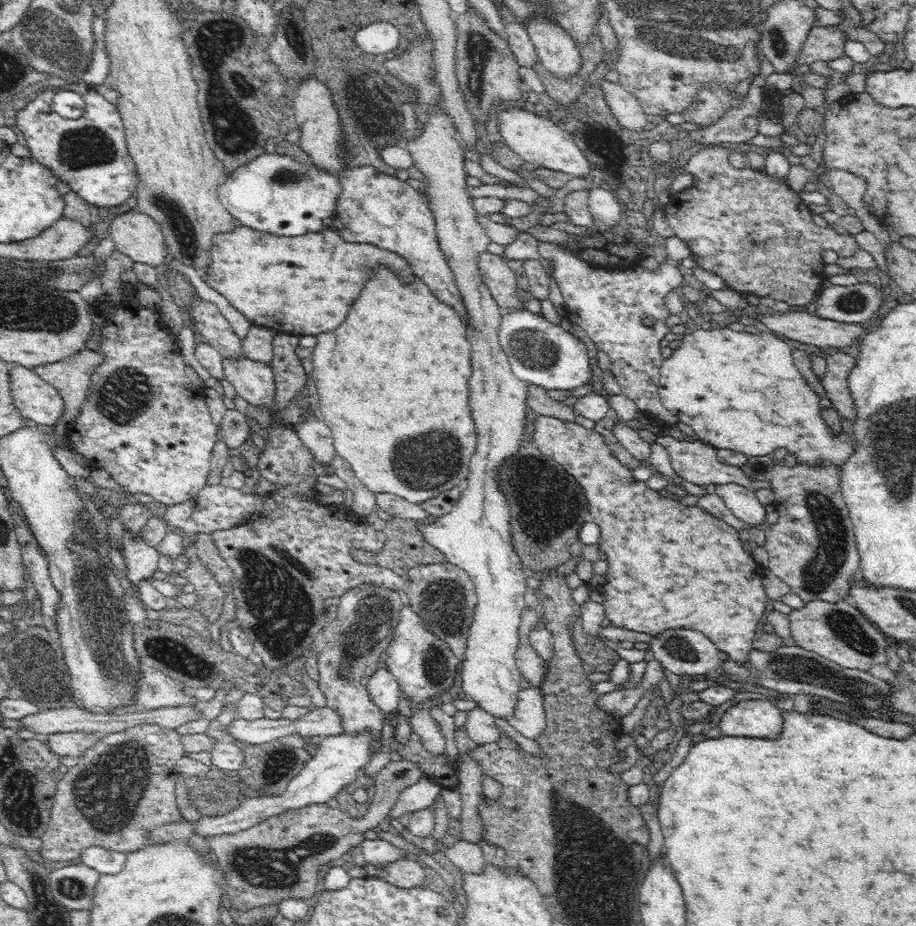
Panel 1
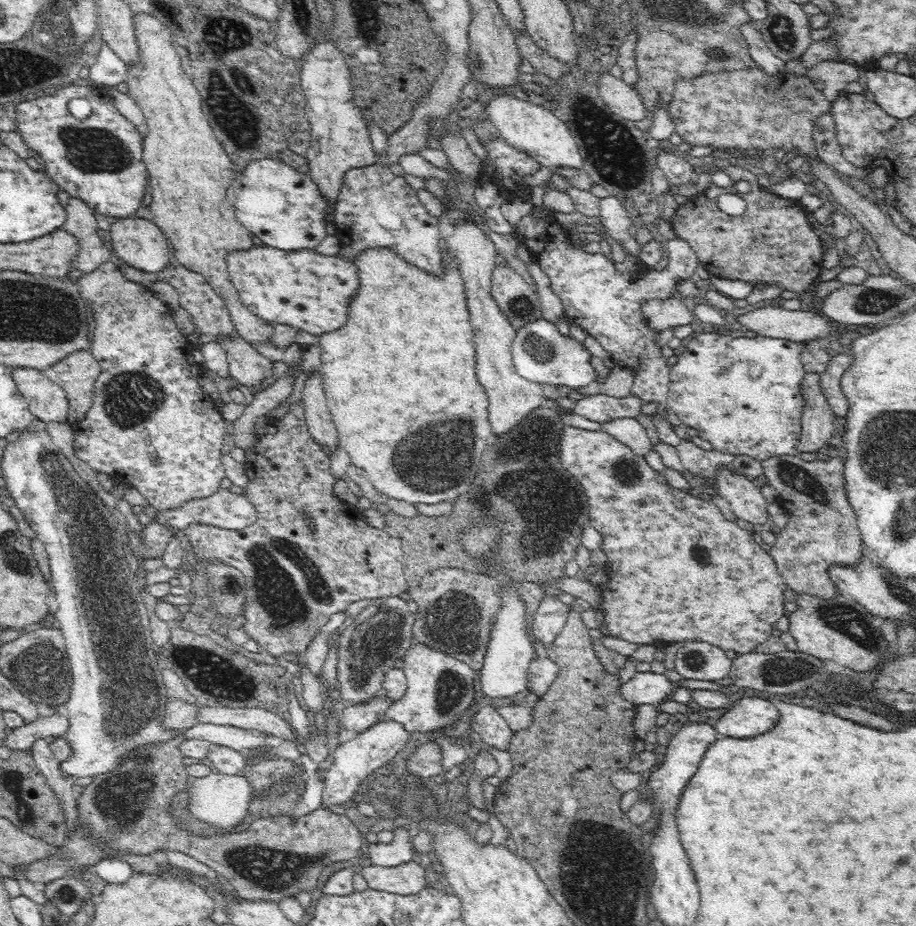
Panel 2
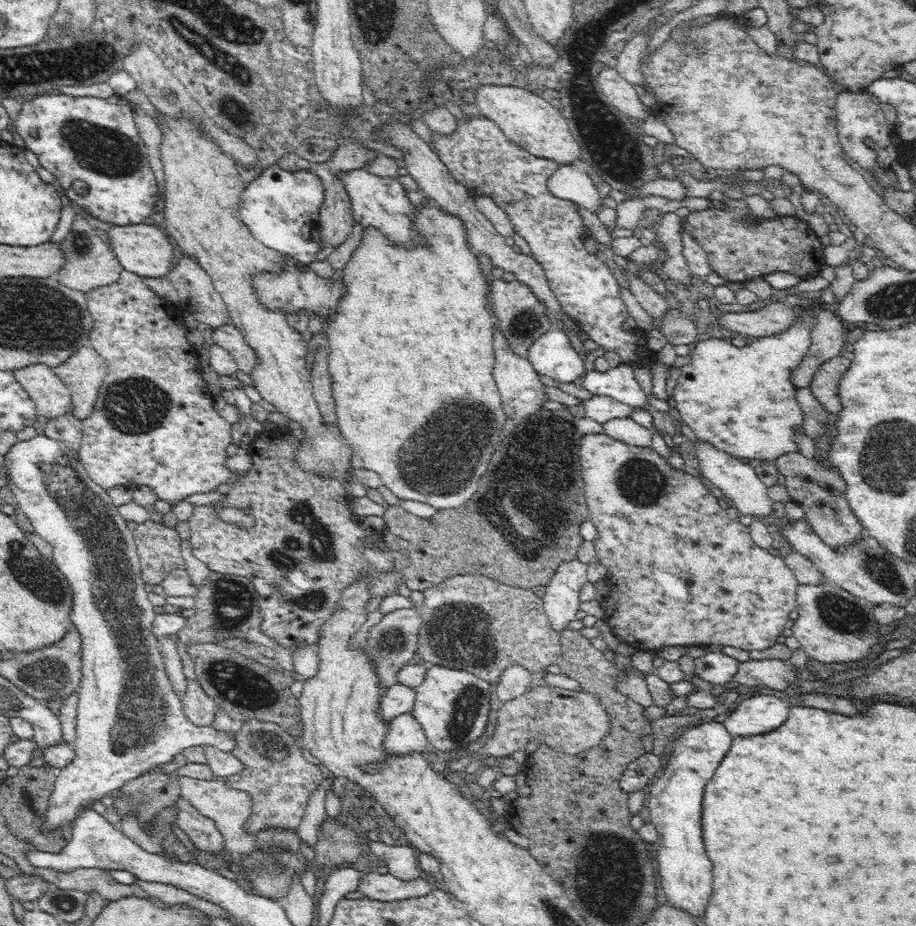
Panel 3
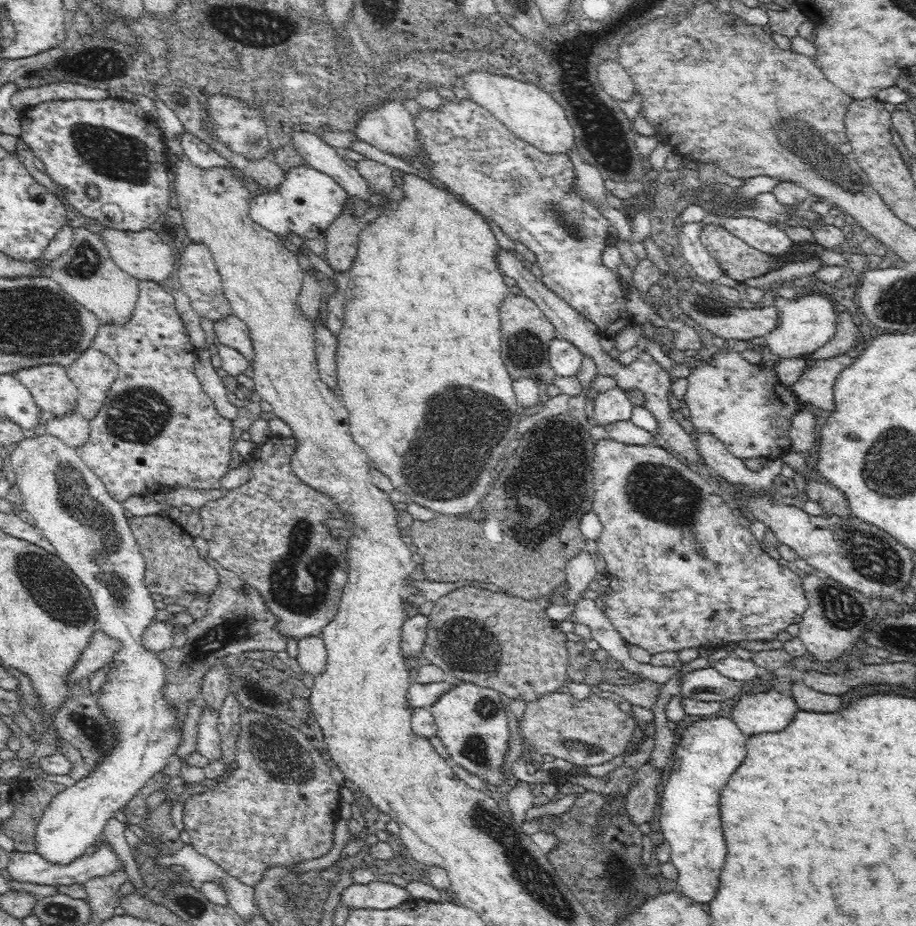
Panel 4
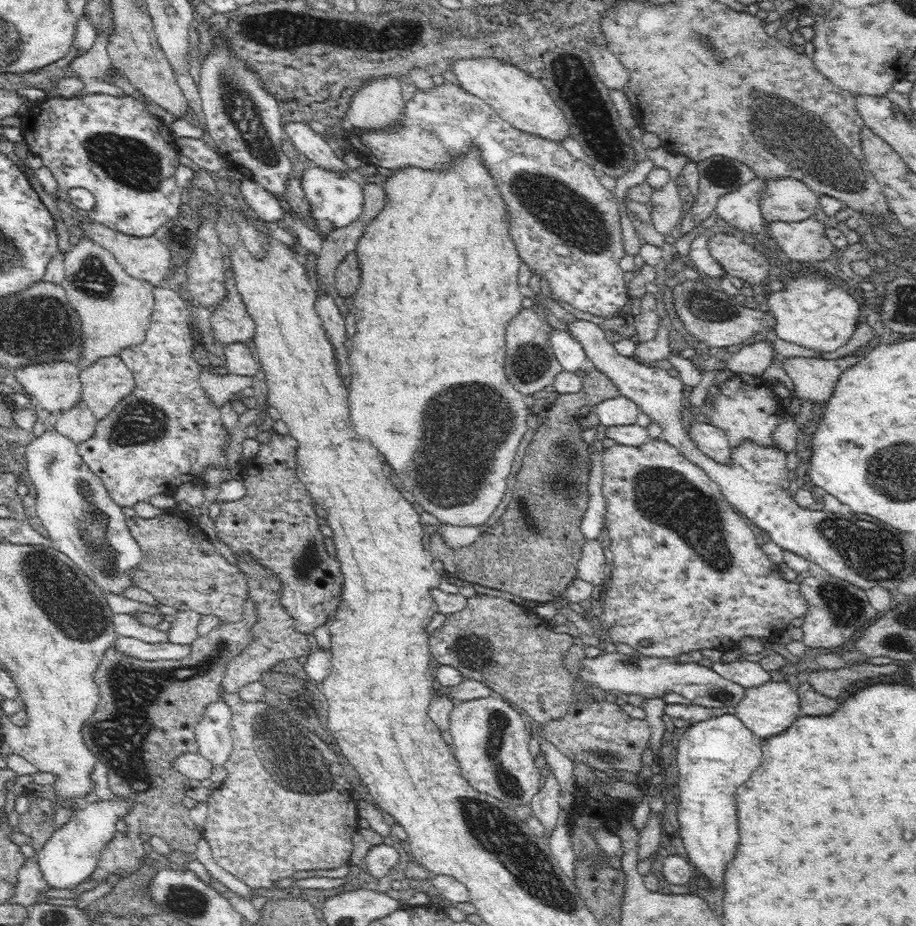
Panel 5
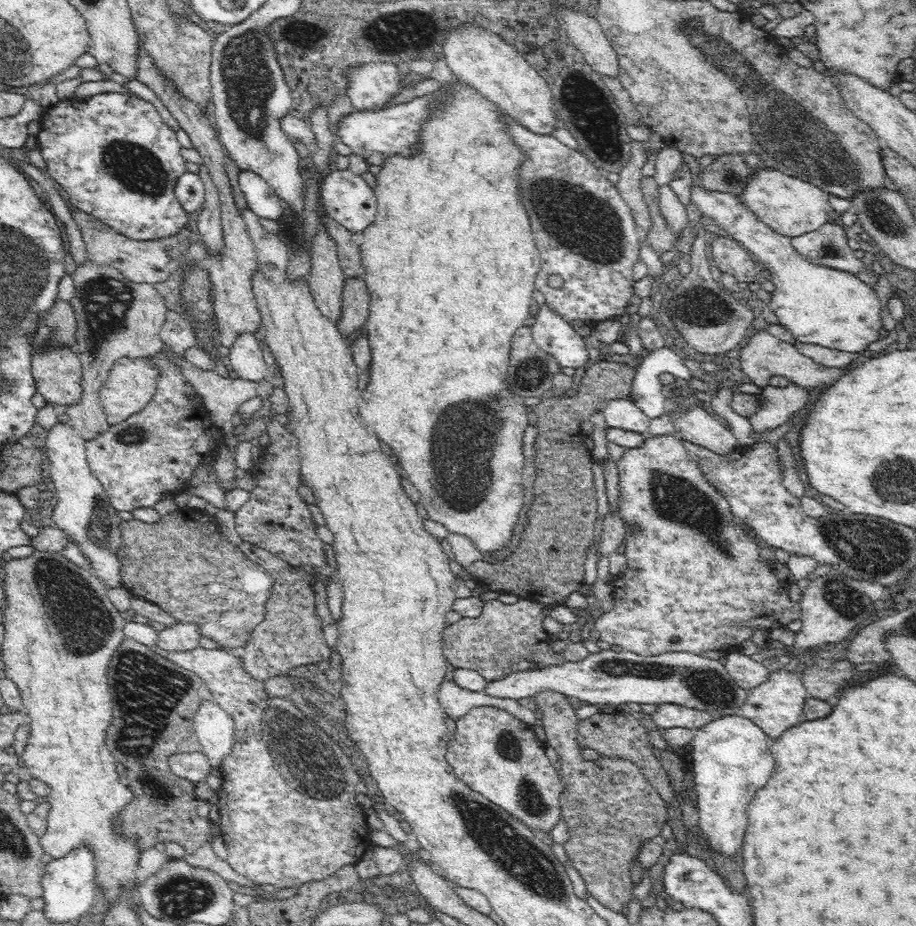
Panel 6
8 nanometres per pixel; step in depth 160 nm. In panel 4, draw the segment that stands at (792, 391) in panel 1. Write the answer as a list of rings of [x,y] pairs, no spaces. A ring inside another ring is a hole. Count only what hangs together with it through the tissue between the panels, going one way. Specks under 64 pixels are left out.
[[[821,292],[806,293],[793,299],[776,296],[773,306],[778,310],[778,325],[765,336],[766,346],[780,358],[798,358],[816,352],[832,340],[837,331],[838,311],[834,305],[834,299]],[[716,352],[710,364],[702,364],[700,368],[692,370],[687,379],[687,391],[683,397],[686,398],[692,424],[698,432],[712,433],[733,456],[742,460],[756,456],[774,460],[790,450],[791,418],[800,410],[801,403],[791,390],[784,388],[776,373],[769,367],[750,366],[748,361],[744,362],[740,356],[734,360],[734,354],[730,352]]]

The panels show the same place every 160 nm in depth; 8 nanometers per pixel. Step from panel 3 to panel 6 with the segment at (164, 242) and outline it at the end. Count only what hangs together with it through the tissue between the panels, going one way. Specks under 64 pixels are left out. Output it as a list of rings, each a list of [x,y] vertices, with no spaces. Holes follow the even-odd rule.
[[[73,208],[70,212],[86,243],[87,258],[90,261],[103,267],[114,267],[132,282],[153,285],[168,280],[174,266],[170,266],[171,259],[164,250],[162,239],[135,241],[100,222],[95,216],[84,213],[83,210]]]

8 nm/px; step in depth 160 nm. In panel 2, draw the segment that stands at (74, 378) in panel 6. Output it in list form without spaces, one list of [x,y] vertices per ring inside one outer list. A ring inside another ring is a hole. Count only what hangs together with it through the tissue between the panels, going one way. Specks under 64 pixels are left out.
[[[31,368],[13,369],[13,379],[21,395],[27,401],[27,408],[36,419],[44,422],[64,422],[69,415],[69,400],[66,393],[58,383],[50,380],[41,370]]]

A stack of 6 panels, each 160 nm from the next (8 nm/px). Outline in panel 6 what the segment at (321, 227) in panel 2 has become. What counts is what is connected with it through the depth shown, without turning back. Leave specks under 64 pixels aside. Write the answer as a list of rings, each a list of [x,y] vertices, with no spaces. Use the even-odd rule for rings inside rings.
[[[336,169],[323,179],[321,202],[330,218],[352,233],[362,232],[367,226],[370,226],[377,213],[377,198],[373,188],[361,176],[348,169],[343,171]],[[251,170],[238,175],[238,186],[244,192],[249,208],[262,218],[276,220],[282,214],[282,200],[264,178]]]

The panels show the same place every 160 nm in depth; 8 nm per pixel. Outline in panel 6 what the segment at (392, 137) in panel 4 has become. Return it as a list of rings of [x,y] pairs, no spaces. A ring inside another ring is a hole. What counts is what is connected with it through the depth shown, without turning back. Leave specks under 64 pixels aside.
[[[366,62],[351,69],[348,74],[347,95],[356,111],[378,111],[386,109],[390,100],[402,91],[398,82],[399,71],[392,62]]]

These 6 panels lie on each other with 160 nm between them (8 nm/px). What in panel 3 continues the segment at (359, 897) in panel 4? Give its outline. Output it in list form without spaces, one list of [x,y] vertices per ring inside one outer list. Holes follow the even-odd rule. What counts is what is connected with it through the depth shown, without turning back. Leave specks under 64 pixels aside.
[[[375,870],[365,871],[357,890],[363,898],[378,899],[380,902],[403,901],[430,894],[433,889],[424,879],[404,881],[392,873],[382,875]]]

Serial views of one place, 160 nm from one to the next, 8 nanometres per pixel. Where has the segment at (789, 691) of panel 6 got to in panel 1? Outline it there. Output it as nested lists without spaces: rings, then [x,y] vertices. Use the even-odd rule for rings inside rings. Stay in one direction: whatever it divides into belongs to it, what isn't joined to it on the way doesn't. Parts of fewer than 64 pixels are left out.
[[[763,699],[742,700],[741,702],[736,703],[734,706],[724,709],[719,723],[720,724],[715,724],[715,726],[720,727],[720,732],[724,736],[746,738],[776,738],[776,736],[780,734],[780,730],[782,730],[782,710]]]

